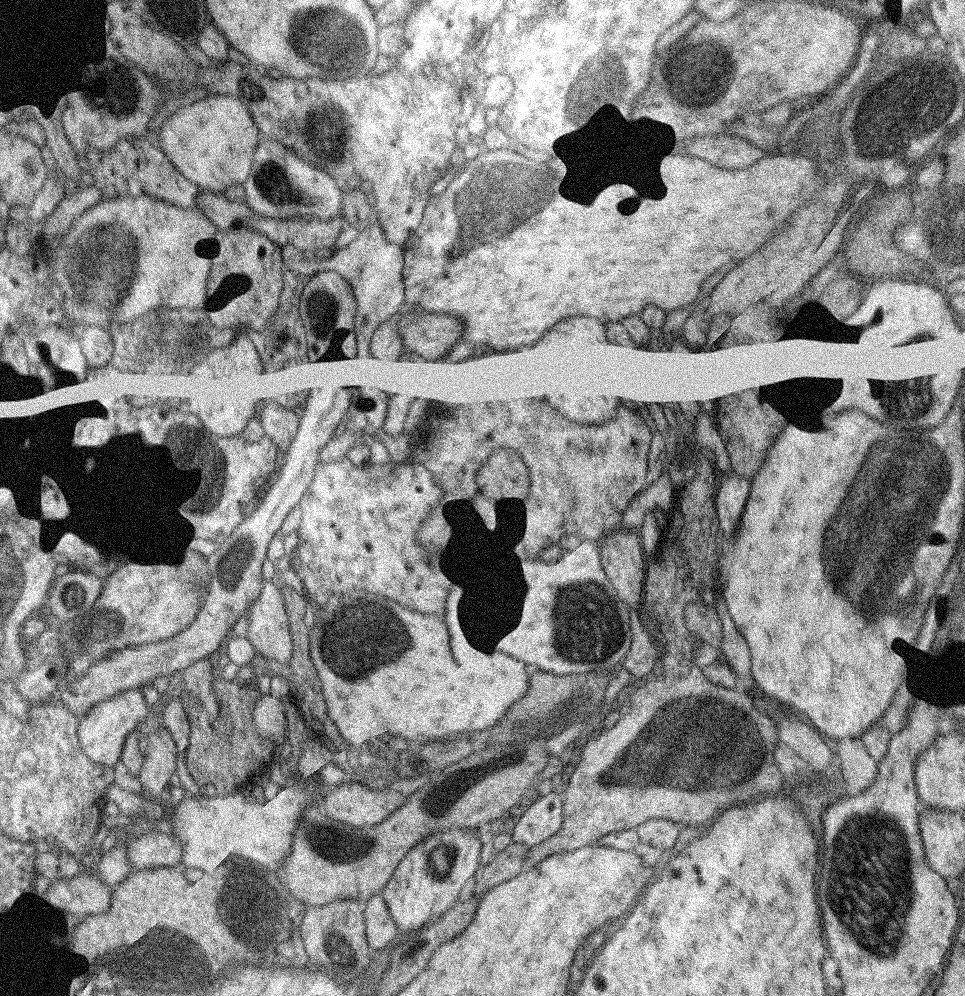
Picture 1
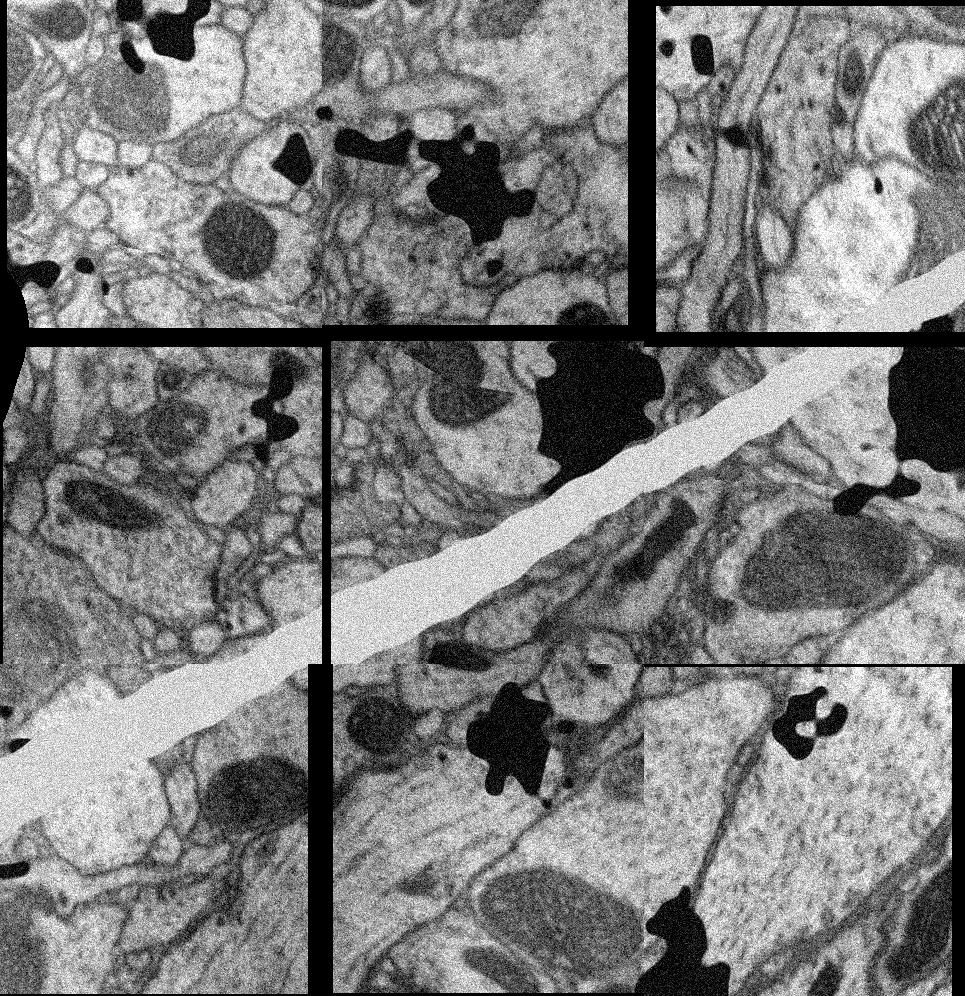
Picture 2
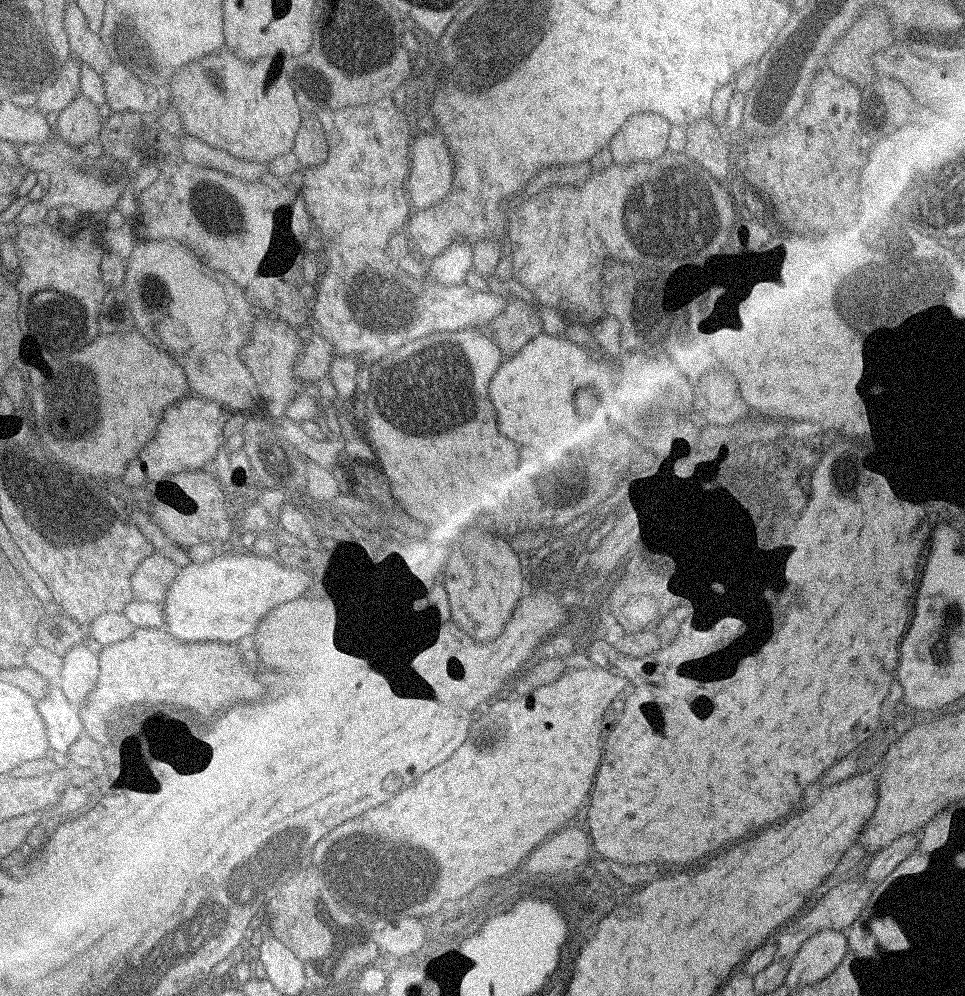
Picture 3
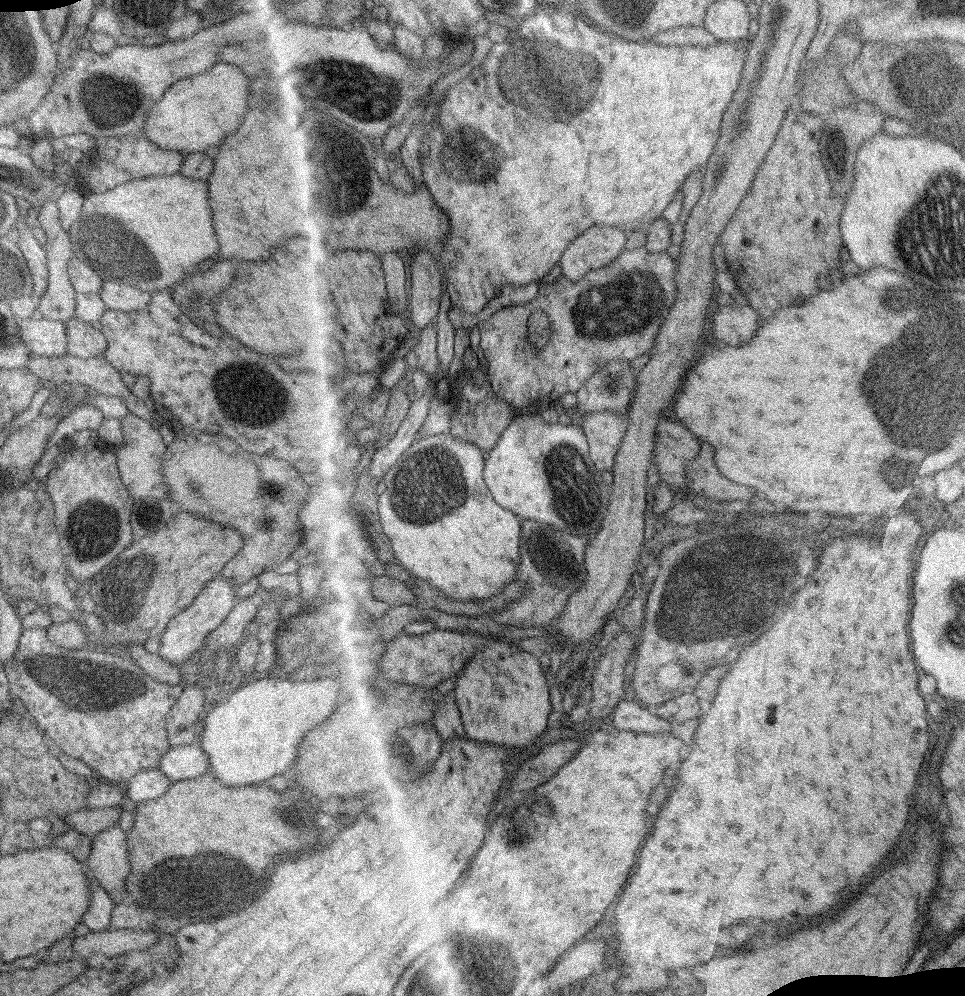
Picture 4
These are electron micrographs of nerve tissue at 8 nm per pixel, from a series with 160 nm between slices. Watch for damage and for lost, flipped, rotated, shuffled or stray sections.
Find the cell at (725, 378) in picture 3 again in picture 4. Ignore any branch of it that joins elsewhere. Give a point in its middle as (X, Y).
(704, 480)

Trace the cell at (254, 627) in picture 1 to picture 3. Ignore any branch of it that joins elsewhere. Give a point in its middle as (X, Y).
(270, 355)

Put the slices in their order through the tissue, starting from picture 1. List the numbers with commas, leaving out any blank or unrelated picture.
1, 2, 4, 3

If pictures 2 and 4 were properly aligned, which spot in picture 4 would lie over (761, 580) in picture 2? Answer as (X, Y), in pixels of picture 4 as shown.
(677, 623)

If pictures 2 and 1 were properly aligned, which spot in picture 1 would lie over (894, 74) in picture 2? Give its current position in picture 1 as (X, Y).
(867, 305)

